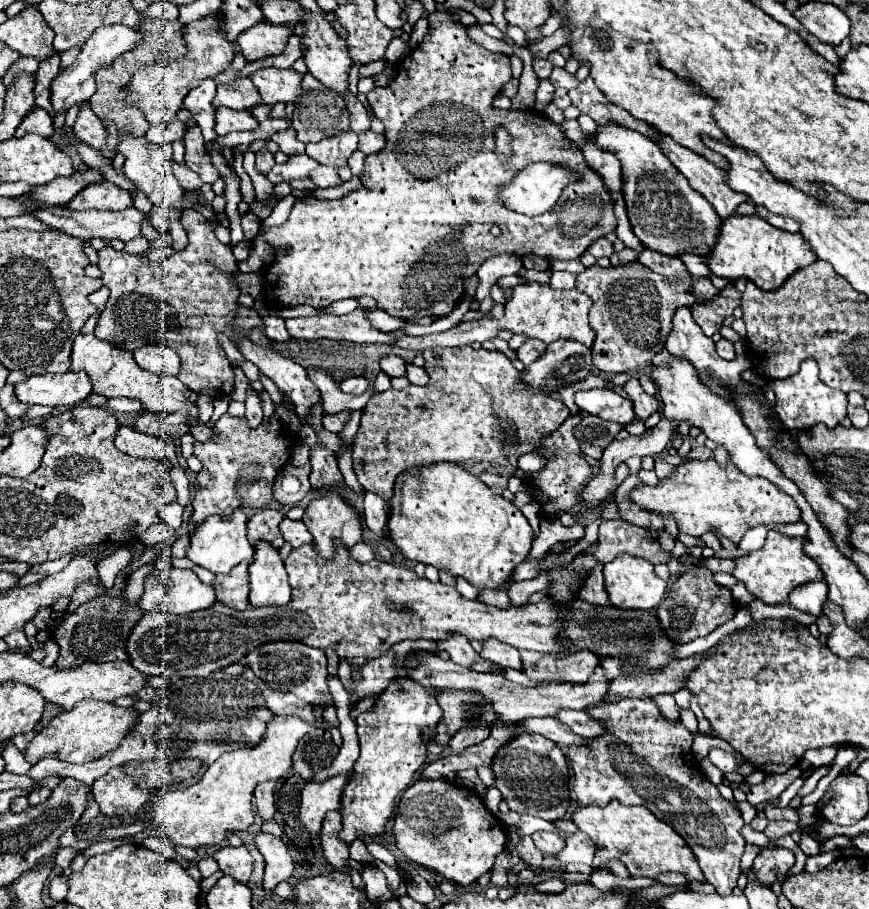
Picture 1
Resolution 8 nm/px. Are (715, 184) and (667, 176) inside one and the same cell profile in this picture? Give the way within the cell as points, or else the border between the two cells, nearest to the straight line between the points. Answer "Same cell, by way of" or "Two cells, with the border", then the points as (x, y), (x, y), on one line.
Two cells, with the border (660, 150), (672, 162), (673, 167), (676, 167), (677, 171), (680, 171), (688, 179), (690, 186), (708, 200), (717, 212)

